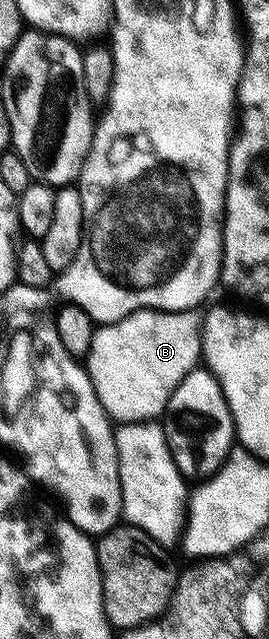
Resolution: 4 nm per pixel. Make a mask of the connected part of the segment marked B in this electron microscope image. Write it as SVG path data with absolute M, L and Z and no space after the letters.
M140 309L137 313L131 313L129 317L122 318L121 321L115 321L112 325L100 325L92 330L92 346L86 358L86 368L88 377L92 381L92 385L96 388L96 394L104 409L108 412L109 418L113 422L123 423L131 421L151 421L159 418L164 410L168 407L170 395L178 387L178 383L182 383L182 379L186 379L186 375L192 369L197 368L200 356L200 326L202 317L196 309L183 309L182 311L174 311L173 313L165 313L163 309Z

